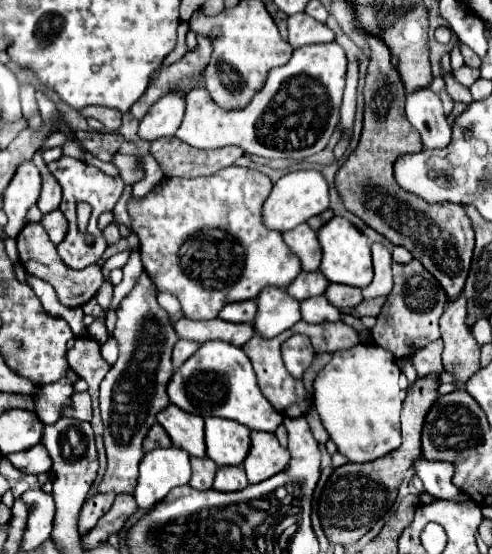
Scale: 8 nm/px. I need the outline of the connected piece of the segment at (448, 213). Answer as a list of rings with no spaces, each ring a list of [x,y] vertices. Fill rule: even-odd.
[[[369,37],[371,61],[365,77],[365,119],[363,133],[357,149],[347,157],[341,169],[335,175],[335,189],[343,199],[347,211],[357,215],[363,223],[367,223],[377,233],[385,235],[393,245],[401,245],[419,259],[425,269],[433,273],[433,277],[441,283],[449,301],[457,299],[463,291],[475,237],[473,227],[467,227],[467,213],[461,205],[443,203],[429,205],[423,203],[421,197],[403,191],[393,179],[393,163],[401,153],[421,151],[423,143],[417,135],[417,129],[405,119],[405,87],[399,79],[397,69],[391,65],[391,53],[375,37]],[[397,203],[397,205],[383,205]]]

